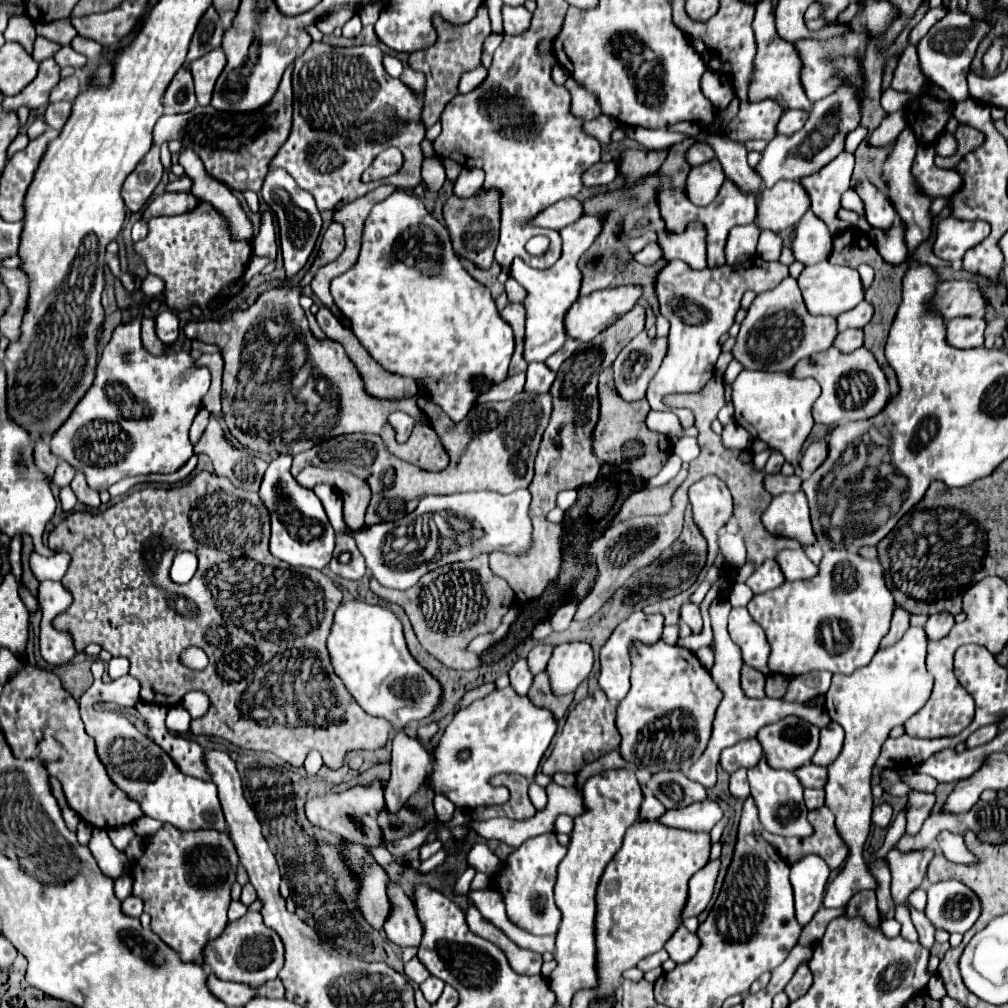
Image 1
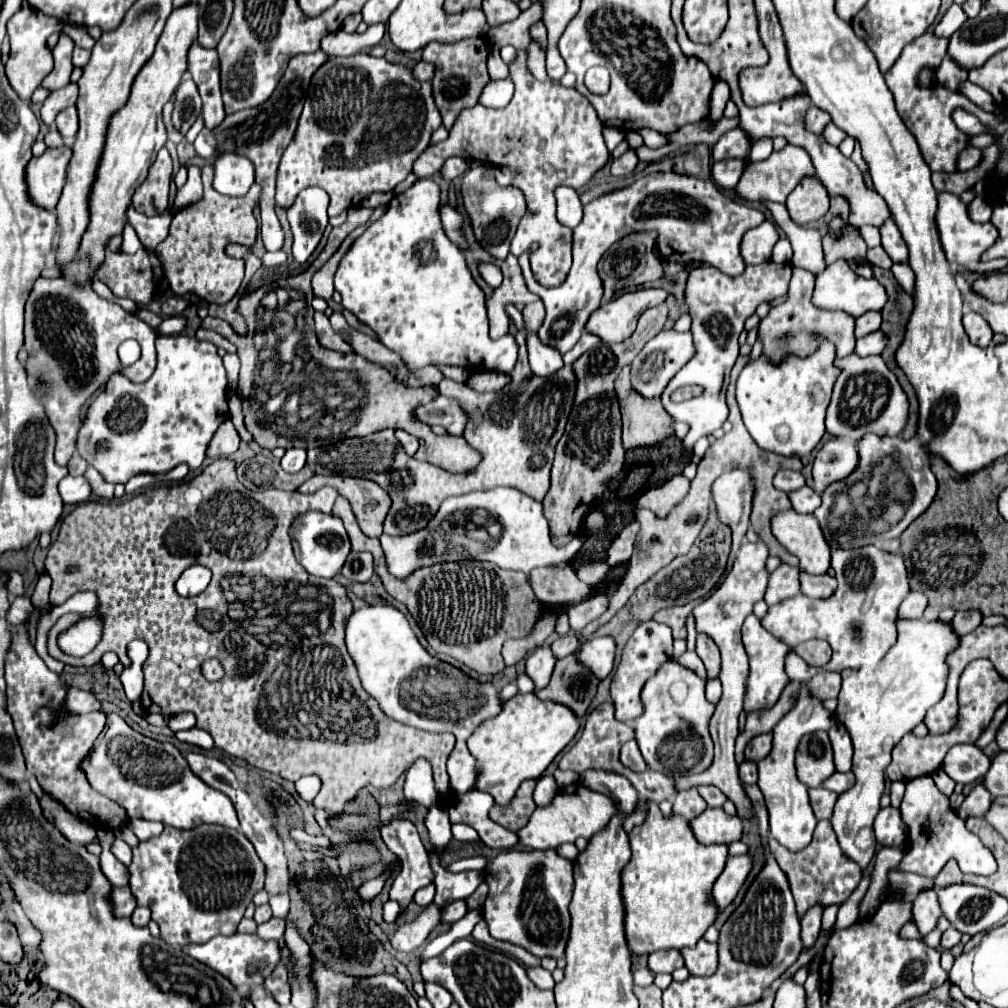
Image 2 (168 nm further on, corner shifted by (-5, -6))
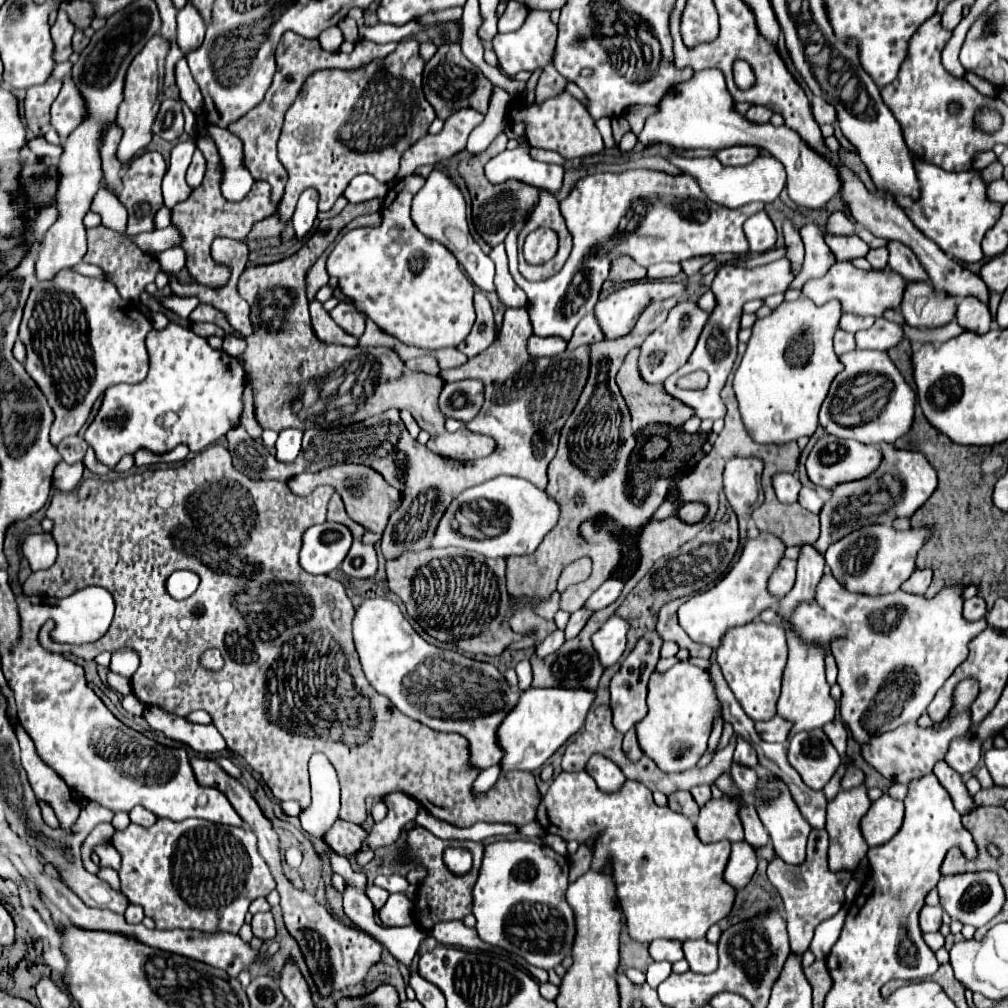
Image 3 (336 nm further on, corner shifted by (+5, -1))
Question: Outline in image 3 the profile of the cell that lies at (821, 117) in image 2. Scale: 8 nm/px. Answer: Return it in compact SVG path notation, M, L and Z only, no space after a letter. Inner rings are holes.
M813 98L813 116L819 122L819 126L835 124L835 108L823 98Z

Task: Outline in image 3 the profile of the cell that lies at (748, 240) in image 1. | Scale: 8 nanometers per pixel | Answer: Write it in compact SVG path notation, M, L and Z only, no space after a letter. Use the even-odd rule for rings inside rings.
M757 212L753 214L745 226L745 236L749 240L749 250L751 252L767 252L775 246L775 240L777 240L777 232L775 232L775 226L773 222L769 220L769 216L765 212Z

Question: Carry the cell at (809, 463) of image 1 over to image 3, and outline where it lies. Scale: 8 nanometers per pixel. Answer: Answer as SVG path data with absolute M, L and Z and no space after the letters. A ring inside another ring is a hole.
M825 434L815 442L815 446L807 458L807 474L813 484L833 490L841 482L867 478L869 474L873 474L879 468L879 462L883 462L883 454L881 454L879 446L867 446L857 440L839 440L835 436Z

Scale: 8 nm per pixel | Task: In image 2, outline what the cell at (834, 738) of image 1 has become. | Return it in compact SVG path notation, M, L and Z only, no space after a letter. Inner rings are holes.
M835 723L829 729L829 739L833 745L833 763L837 772L848 772L852 768L853 745L847 729Z

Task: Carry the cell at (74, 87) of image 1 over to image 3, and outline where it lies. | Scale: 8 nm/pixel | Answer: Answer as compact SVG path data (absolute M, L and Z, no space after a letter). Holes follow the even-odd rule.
M45 82L41 86L33 86L27 90L25 100L23 100L23 116L27 128L35 136L45 136L51 128L49 122L49 108L53 100L57 98L61 90L61 82Z

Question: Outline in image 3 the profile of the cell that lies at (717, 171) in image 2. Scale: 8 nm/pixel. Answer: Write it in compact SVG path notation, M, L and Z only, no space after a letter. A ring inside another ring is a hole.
M731 146L717 152L717 158L725 166L743 166L747 162L753 162L761 150L757 146Z

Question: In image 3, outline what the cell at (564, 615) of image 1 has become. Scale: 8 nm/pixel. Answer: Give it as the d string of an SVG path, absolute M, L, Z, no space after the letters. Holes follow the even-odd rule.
M611 578L607 580L605 584L601 584L599 590L593 592L593 596L587 600L585 608L591 608L591 610L601 610L601 608L607 608L609 604L613 604L623 592L623 580L619 578Z

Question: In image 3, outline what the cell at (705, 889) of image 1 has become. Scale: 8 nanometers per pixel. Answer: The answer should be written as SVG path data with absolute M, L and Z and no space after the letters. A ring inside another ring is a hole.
M735 842L731 848L731 858L725 868L725 880L735 888L745 888L757 870L755 848L747 842Z

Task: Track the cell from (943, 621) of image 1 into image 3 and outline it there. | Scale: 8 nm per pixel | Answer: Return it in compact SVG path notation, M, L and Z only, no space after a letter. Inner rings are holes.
M975 596L971 600L965 600L965 606L963 606L963 616L967 620L981 620L983 616L987 614L987 604L983 598Z

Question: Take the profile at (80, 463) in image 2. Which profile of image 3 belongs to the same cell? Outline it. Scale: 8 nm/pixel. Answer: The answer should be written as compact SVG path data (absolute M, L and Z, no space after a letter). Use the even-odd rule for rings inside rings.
M69 436L69 438L65 438L63 442L59 442L59 446L57 446L57 450L59 450L59 454L63 456L63 460L67 462L67 464L73 464L73 462L81 462L83 460L83 456L85 456L85 452L87 452L87 442L81 438L81 436Z

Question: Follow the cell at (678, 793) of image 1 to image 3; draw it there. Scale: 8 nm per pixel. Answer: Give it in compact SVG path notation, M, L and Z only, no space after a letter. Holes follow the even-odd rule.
M675 792L669 796L669 808L675 812L685 814L691 822L695 822L697 814L699 814L699 806L693 800L693 796L689 792Z

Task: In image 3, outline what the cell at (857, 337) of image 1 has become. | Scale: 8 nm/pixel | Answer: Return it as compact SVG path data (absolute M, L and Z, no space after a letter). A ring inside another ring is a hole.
M877 318L875 324L867 330L859 330L855 334L857 348L863 350L891 350L903 340L903 324Z

